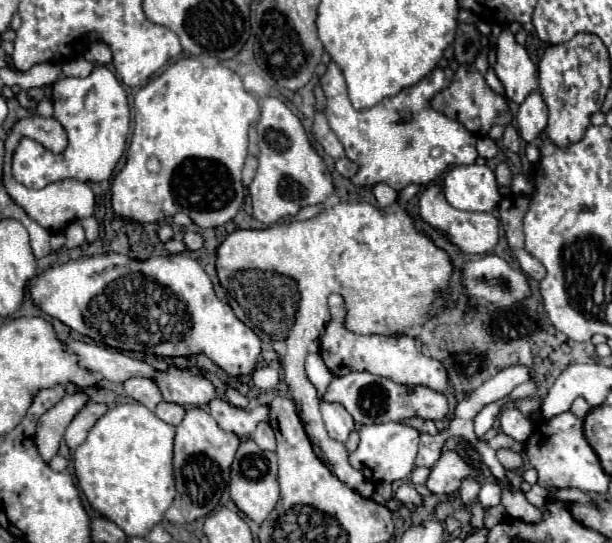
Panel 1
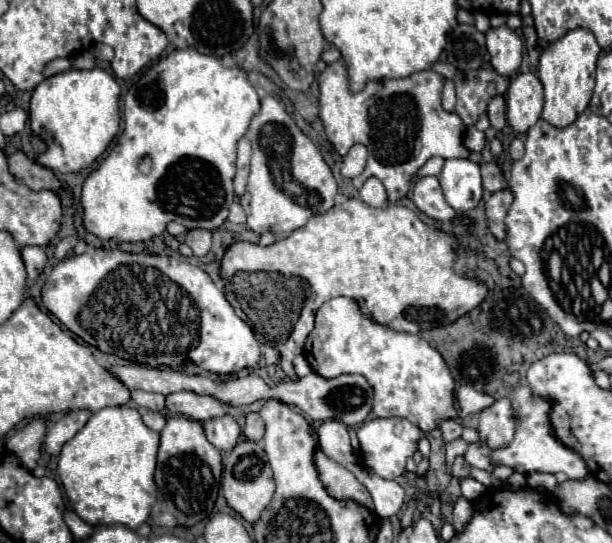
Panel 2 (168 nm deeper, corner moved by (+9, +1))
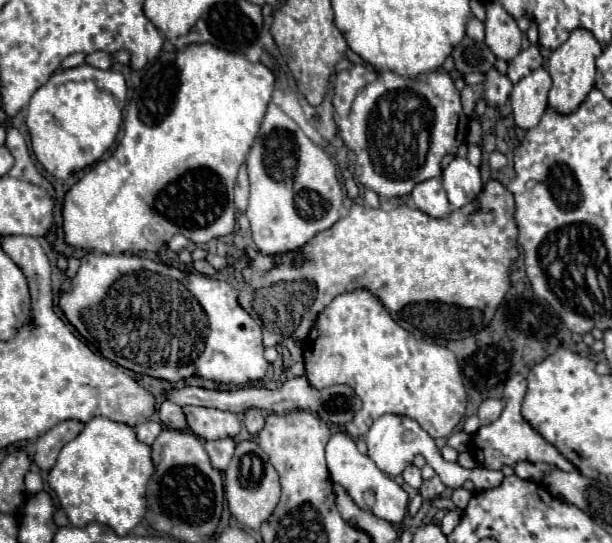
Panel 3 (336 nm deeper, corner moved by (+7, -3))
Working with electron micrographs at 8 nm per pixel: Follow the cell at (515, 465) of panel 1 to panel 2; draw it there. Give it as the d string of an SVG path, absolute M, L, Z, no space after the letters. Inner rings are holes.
M502 397L494 405L486 407L478 415L480 439L488 443L490 449L506 445L514 437L514 413L510 413L510 399Z

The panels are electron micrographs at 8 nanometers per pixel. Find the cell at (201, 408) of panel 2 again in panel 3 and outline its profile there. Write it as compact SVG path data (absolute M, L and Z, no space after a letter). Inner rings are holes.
M182 407L188 429L202 437L202 439L222 439L222 437L234 437L240 431L240 419L234 413L210 409L210 407Z

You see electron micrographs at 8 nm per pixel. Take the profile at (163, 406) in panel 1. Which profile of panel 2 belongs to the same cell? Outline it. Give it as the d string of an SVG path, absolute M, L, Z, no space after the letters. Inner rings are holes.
M146 413L146 415L142 417L142 421L144 421L146 427L150 427L150 429L154 429L154 431L160 431L160 429L164 427L164 423L166 423L166 419L164 419L162 413Z

